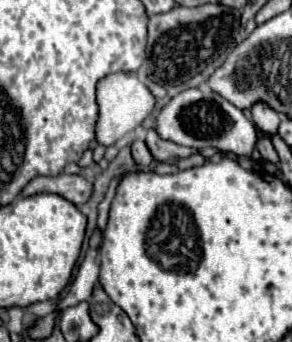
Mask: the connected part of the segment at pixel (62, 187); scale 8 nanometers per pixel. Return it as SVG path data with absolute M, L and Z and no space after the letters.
M57 174L57 176L37 176L33 178L25 190L21 192L21 196L33 196L39 192L51 192L51 194L59 194L63 198L67 198L69 202L73 202L75 206L85 204L91 194L93 194L93 186L87 178L83 176L69 176L69 174Z

